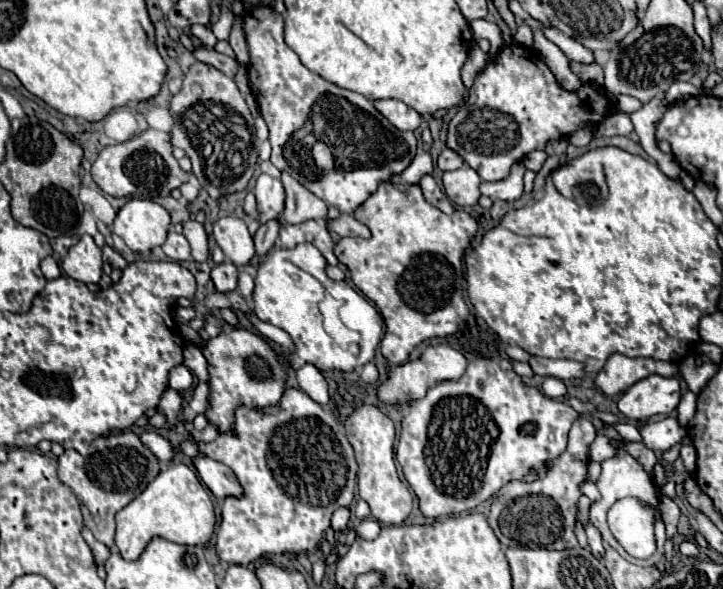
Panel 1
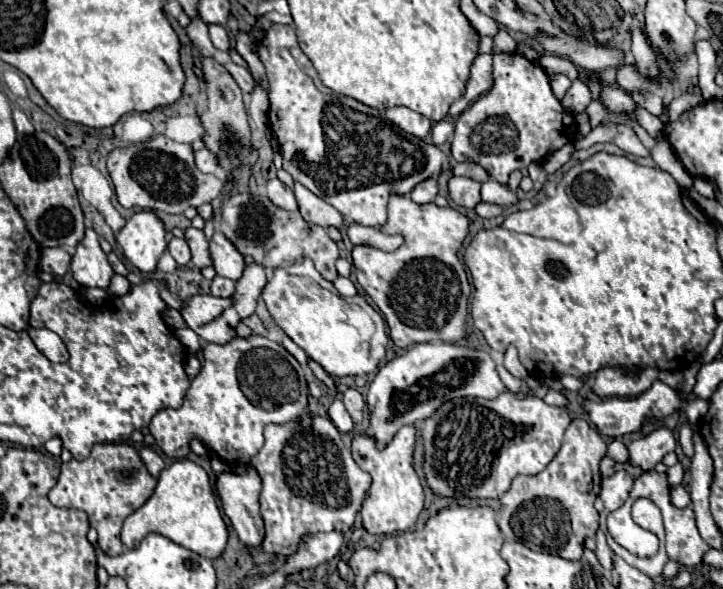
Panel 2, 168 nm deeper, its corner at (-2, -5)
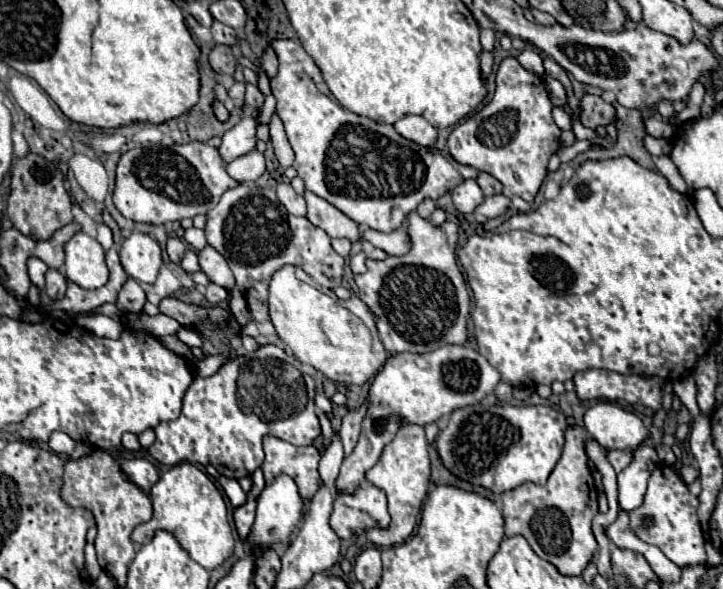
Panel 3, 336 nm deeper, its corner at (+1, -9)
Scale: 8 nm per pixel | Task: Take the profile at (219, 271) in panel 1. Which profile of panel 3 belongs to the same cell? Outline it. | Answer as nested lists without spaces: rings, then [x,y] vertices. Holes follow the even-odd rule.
[[[209,284],[207,286],[207,292],[205,292],[205,298],[209,300],[209,304],[219,304],[219,302],[225,302],[229,298],[229,292],[223,288],[223,286],[217,286],[217,284]]]

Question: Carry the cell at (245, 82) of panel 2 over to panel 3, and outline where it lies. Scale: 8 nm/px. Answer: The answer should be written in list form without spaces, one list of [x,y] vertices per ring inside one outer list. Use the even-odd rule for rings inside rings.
[[[245,84],[245,102],[247,102],[247,106],[249,108],[259,108],[261,110],[261,106],[263,106],[263,94],[259,92],[259,88],[255,86],[255,84]]]

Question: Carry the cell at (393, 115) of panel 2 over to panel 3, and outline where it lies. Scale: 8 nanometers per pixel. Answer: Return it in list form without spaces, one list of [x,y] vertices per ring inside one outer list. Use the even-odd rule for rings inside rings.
[[[407,114],[401,120],[397,120],[393,126],[403,138],[409,138],[421,146],[431,146],[437,138],[437,130],[421,116]]]

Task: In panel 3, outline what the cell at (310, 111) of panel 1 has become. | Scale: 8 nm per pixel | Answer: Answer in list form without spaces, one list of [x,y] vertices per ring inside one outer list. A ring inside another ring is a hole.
[[[273,40],[271,48],[279,58],[279,72],[271,78],[271,92],[277,100],[277,114],[283,120],[289,144],[295,152],[293,168],[309,192],[339,208],[353,222],[379,232],[393,232],[405,222],[405,214],[415,210],[421,200],[437,200],[447,190],[457,186],[457,182],[465,180],[459,170],[441,156],[439,150],[425,148],[403,138],[389,124],[379,124],[371,118],[345,110],[333,96],[329,96],[315,62],[295,40]]]

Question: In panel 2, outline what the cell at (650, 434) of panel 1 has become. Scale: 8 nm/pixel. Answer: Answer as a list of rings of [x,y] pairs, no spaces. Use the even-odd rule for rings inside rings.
[[[664,426],[656,428],[654,432],[630,442],[628,462],[642,470],[654,470],[654,466],[662,462],[662,458],[668,452],[674,452],[674,446],[676,446],[676,440],[673,432]]]

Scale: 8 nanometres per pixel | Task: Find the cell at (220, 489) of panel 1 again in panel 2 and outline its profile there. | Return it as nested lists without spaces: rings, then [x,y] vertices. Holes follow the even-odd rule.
[[[248,468],[242,476],[224,472],[218,476],[216,488],[222,498],[224,512],[232,520],[240,542],[248,548],[258,548],[264,540],[264,522],[258,504],[262,480],[258,472],[254,468]]]

